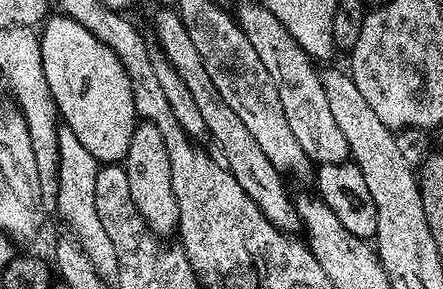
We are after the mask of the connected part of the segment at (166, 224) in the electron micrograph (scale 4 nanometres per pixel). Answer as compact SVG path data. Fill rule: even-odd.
M141 120L137 124L134 135L130 139L130 147L123 162L126 171L126 183L130 183L130 199L134 199L134 207L138 215L146 223L150 232L161 239L177 232L178 199L174 199L174 187L170 183L170 155L166 155L166 143L162 139L162 131L154 127L154 123Z

